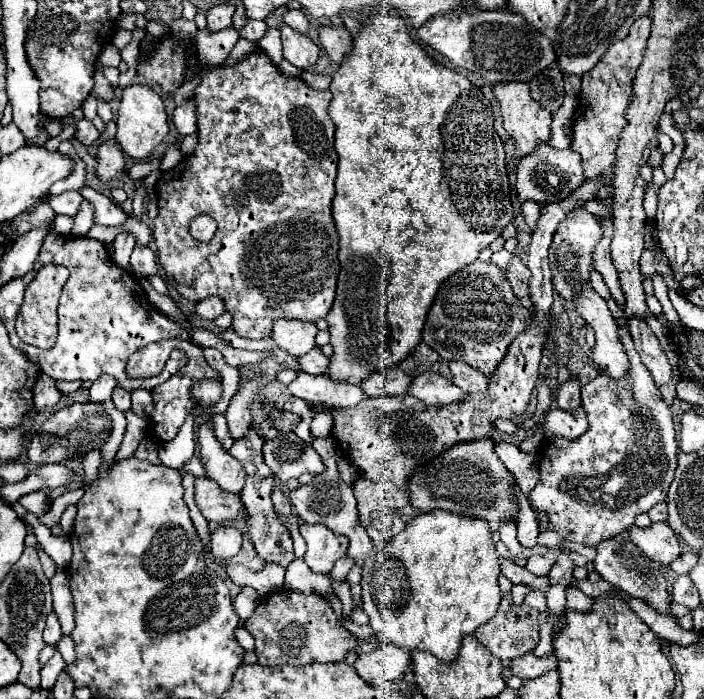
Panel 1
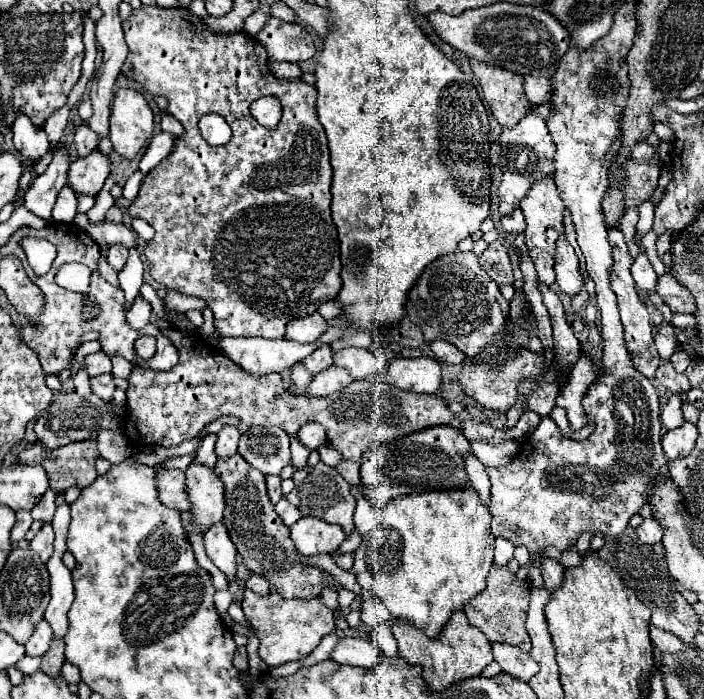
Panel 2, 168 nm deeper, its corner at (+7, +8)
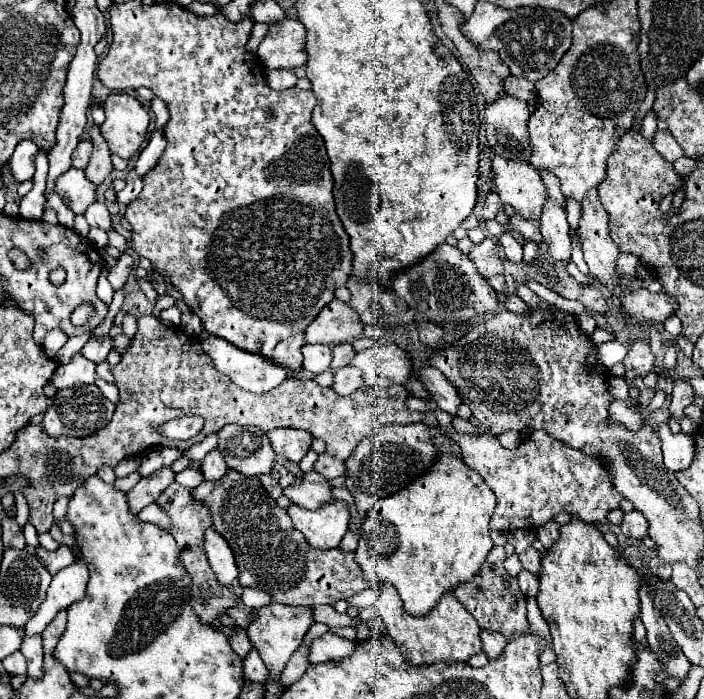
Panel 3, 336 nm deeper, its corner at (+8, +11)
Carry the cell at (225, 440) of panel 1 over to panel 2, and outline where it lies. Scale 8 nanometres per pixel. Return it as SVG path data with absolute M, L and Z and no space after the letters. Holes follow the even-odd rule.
M208 434L208 436L202 440L202 446L198 448L194 460L198 460L198 464L202 464L202 466L206 466L206 468L208 468L208 466L214 468L214 464L216 464L214 444L216 444L216 434Z

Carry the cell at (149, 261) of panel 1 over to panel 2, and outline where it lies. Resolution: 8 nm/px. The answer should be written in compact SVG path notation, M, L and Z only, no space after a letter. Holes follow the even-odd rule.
M102 220L102 222L88 222L86 232L100 244L100 246L114 246L114 244L122 244L126 248L136 246L136 234L126 228L124 224L118 222L110 222L110 220Z

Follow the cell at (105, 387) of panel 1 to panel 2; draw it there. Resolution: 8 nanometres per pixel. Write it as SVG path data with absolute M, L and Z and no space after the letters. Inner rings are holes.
M96 352L96 354L88 354L84 358L86 362L86 370L88 370L88 376L98 376L98 374L108 374L112 370L112 364L110 364L110 358L104 354L104 352Z

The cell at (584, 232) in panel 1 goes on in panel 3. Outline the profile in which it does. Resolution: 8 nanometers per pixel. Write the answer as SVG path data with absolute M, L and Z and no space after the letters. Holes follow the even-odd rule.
M493 157L493 189L501 201L513 203L515 211L523 219L539 219L545 201L549 199L541 171L531 163L519 159Z

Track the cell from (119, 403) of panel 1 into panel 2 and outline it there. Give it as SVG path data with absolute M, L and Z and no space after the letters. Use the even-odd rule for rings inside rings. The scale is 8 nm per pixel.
M102 374L102 376L94 376L90 378L90 388L96 396L100 396L102 400L112 400L112 392L114 392L114 382L112 382L112 376L110 374Z

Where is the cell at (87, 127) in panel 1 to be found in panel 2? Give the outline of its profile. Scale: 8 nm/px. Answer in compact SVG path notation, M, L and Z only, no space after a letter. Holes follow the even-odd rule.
M82 124L82 126L76 126L74 146L78 150L78 158L84 158L84 156L88 156L90 152L94 152L98 148L98 138L86 124Z

